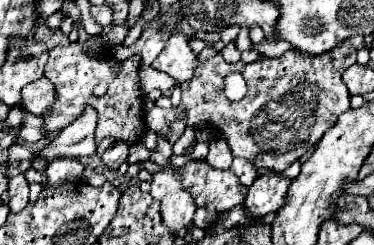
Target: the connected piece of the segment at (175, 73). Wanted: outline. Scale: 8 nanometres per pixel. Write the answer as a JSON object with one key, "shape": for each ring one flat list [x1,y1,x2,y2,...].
{"shape":[[174,34,166,42,166,48,152,62,152,68,160,70,160,72,166,72,178,84,182,84,182,82,188,82,194,76,196,64,198,64,198,58,190,50,188,38,182,36,182,34]]}

